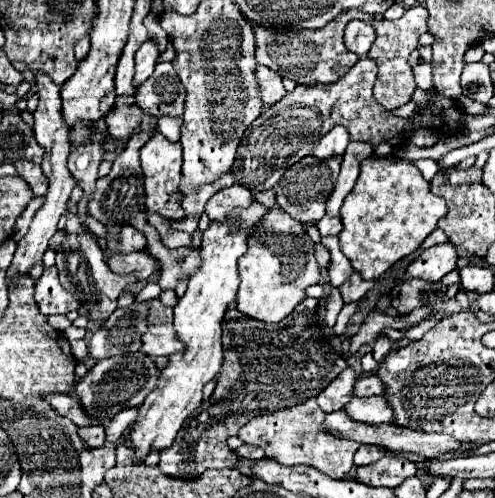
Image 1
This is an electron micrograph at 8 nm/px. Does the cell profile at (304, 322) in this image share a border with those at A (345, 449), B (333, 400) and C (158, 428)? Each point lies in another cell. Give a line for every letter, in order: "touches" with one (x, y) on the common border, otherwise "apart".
A: touches (273, 411)
B: touches (331, 381)
C: touches (221, 343)

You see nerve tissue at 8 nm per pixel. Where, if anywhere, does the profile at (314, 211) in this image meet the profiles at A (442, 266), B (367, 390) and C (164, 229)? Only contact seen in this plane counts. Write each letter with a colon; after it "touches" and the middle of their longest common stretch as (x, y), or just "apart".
A: apart
B: apart
C: apart

